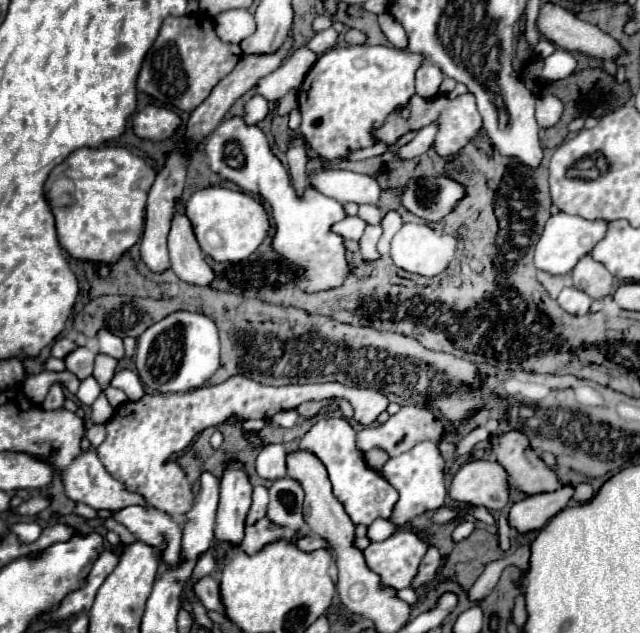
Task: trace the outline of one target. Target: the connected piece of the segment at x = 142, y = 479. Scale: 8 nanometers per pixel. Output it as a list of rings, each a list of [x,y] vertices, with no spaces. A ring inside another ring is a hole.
[[[238,374],[216,386],[202,386],[182,394],[146,394],[136,402],[122,404],[108,422],[108,436],[96,448],[96,454],[104,468],[116,480],[126,484],[128,490],[142,494],[152,508],[176,518],[190,512],[194,496],[186,472],[176,462],[170,462],[170,456],[184,450],[204,428],[216,426],[232,414],[268,420],[280,410],[294,410],[304,402],[326,398],[348,400],[356,412],[354,420],[364,426],[372,424],[388,406],[388,398],[382,392],[370,388],[350,388],[338,382],[306,386],[266,386]]]

